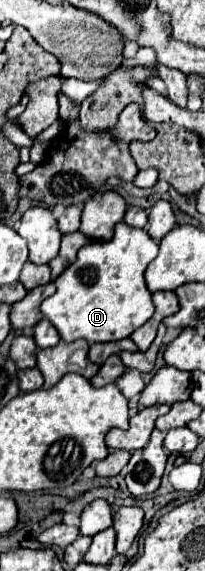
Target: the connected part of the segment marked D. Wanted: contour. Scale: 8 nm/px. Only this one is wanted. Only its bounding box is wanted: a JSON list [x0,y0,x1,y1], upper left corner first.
[41,221,157,343]

